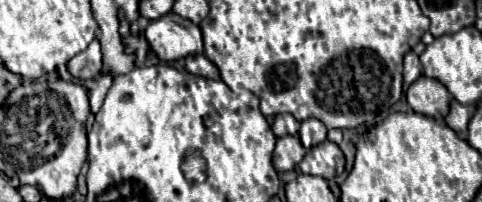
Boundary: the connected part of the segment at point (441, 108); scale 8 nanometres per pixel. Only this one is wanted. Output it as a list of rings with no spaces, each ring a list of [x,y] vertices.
[[[420,76],[406,90],[406,98],[408,98],[410,108],[418,114],[426,114],[436,120],[442,120],[448,114],[450,94],[448,94],[446,86],[434,78]]]

